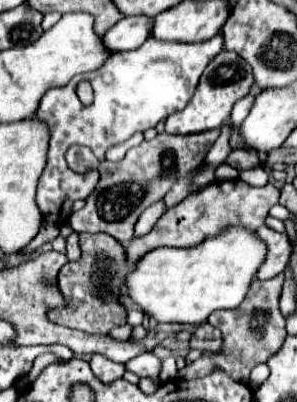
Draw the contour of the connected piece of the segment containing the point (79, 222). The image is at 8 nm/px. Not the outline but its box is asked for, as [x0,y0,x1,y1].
[70,129,220,245]

